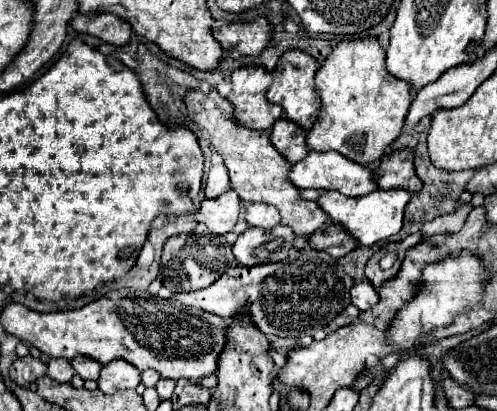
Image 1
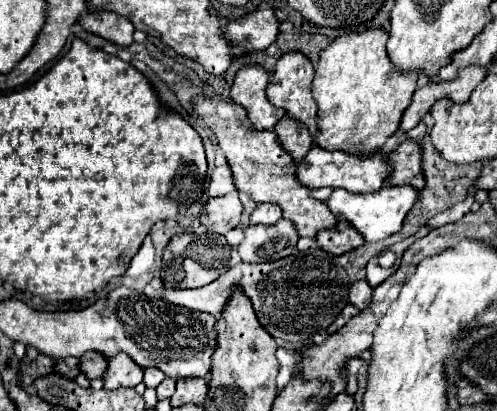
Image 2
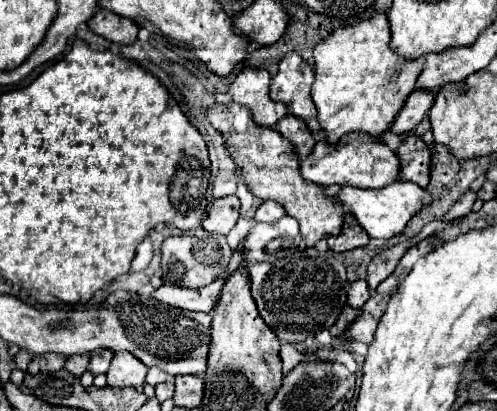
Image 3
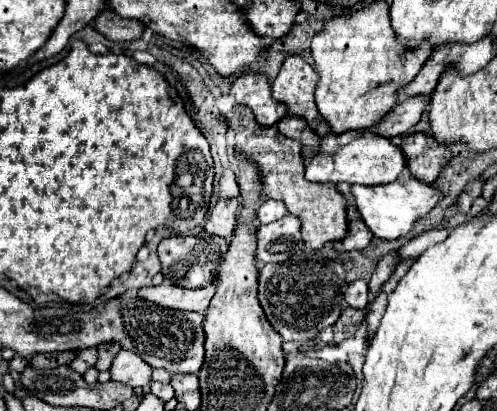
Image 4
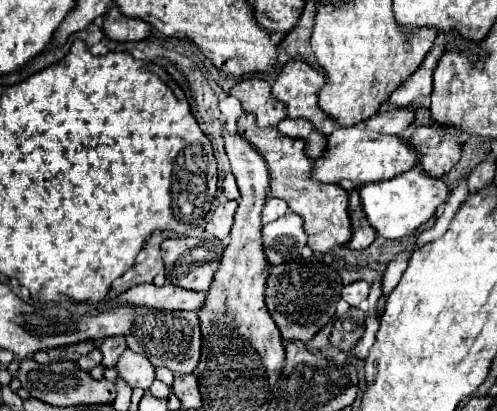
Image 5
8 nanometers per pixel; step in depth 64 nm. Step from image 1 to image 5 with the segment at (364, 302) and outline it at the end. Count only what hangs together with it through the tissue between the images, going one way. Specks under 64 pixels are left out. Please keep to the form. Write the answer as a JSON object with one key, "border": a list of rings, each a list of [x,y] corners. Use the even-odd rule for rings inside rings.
{"border":[[[358,280],[358,282],[352,282],[352,284],[348,284],[348,286],[342,288],[342,298],[344,298],[350,306],[360,306],[360,304],[368,298],[368,292],[370,292],[368,282]]]}

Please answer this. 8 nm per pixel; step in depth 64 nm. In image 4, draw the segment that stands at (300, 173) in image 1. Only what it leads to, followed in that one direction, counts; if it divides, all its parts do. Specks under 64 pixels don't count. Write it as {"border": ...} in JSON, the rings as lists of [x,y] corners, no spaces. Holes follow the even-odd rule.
{"border":[[[350,130],[344,134],[326,134],[320,142],[318,154],[308,160],[306,164],[306,180],[310,182],[348,182],[348,184],[362,184],[362,186],[378,186],[378,184],[390,184],[404,172],[404,156],[400,156],[400,148],[394,146],[388,138],[372,134],[370,130]]]}

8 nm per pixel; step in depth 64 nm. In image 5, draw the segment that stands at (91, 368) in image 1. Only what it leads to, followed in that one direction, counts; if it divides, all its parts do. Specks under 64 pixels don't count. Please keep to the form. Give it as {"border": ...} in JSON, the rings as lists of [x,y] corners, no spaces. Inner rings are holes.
{"border":[[[120,336],[116,338],[108,338],[100,344],[100,352],[102,352],[102,366],[110,368],[116,366],[116,360],[120,358],[120,354],[126,350],[124,340],[120,340]]]}

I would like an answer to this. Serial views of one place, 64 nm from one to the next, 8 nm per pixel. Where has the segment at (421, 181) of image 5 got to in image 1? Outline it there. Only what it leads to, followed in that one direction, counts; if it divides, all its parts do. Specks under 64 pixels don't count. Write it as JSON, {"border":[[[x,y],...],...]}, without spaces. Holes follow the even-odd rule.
{"border":[[[374,190],[360,198],[348,198],[340,196],[340,192],[324,192],[316,202],[318,206],[328,214],[330,222],[340,224],[360,246],[372,246],[376,242],[386,242],[392,234],[398,234],[402,228],[402,212],[410,200],[410,192],[400,190],[388,190],[380,192]]]}

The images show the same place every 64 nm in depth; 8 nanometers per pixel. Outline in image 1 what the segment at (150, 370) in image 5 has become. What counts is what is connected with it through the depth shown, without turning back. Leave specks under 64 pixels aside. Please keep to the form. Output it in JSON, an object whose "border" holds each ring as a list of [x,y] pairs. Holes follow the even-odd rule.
{"border":[[[114,360],[112,364],[102,366],[96,382],[104,394],[114,394],[116,390],[136,388],[140,384],[140,370],[132,368],[126,360]]]}

